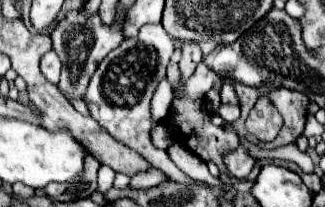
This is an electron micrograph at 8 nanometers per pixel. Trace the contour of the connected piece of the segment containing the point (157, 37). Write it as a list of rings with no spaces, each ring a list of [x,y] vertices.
[[[145,24],[139,30],[139,36],[123,40],[115,50],[107,54],[107,58],[99,64],[95,70],[85,102],[91,110],[91,116],[119,142],[125,146],[133,148],[139,152],[145,160],[149,160],[155,168],[163,170],[171,180],[175,182],[187,182],[187,184],[201,184],[191,180],[181,168],[175,166],[175,162],[169,158],[165,150],[159,150],[151,144],[151,112],[149,112],[149,102],[151,96],[159,84],[159,80],[165,78],[169,58],[173,54],[173,38],[165,32],[161,24]]]

